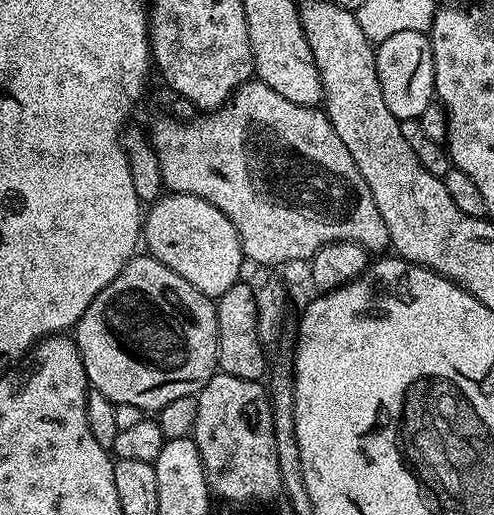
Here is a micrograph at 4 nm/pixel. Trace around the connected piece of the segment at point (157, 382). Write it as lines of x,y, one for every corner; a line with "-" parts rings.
146,253
132,257
114,281
93,297
89,309
85,309
73,328
73,338
85,365
88,384
105,393
111,403
137,405
145,413
158,413
176,397
198,396
219,365
215,299
193,289
185,277
177,277
173,269

